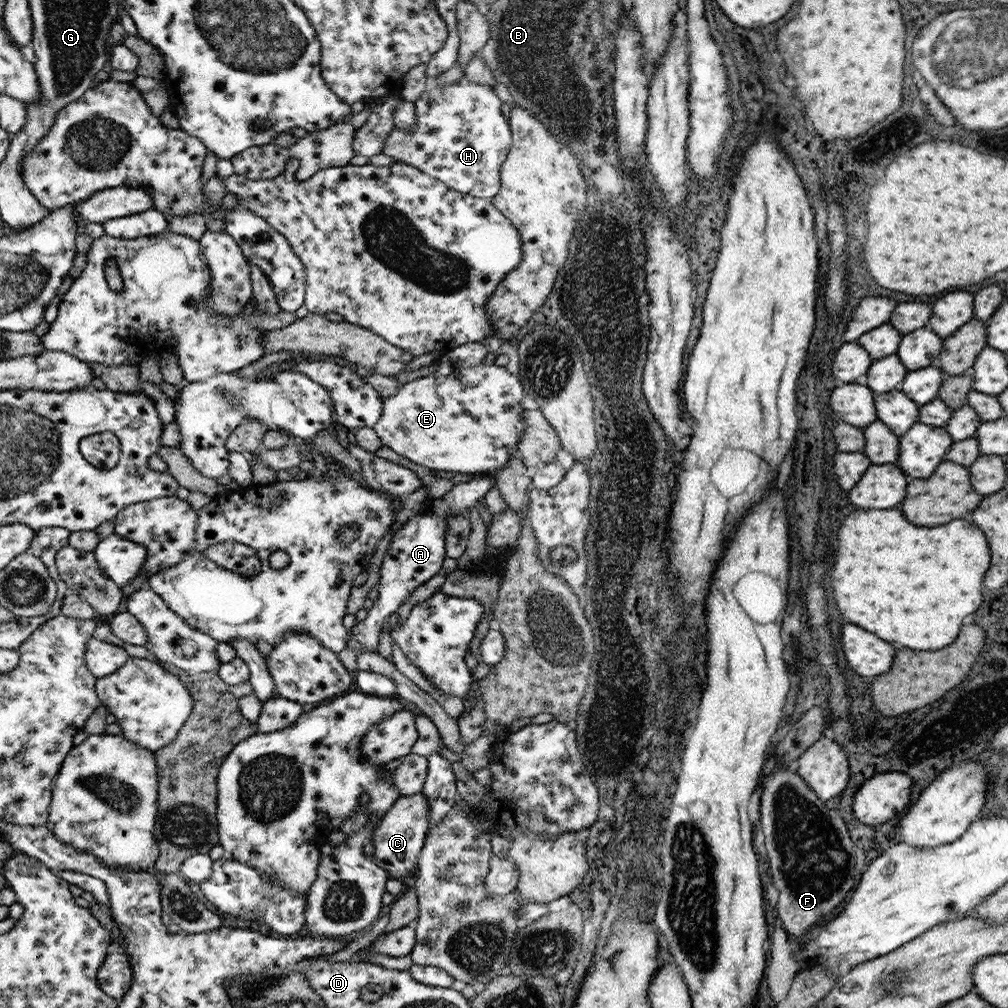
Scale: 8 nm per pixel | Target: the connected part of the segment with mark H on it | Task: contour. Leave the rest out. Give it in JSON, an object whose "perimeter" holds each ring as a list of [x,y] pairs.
{"perimeter":[[[430,78],[422,96],[414,103],[417,116],[414,129],[408,133],[394,126],[381,153],[416,166],[455,191],[492,200],[501,190],[501,167],[504,166],[508,151],[512,150],[510,146],[513,146],[510,126],[500,112],[502,102],[498,100],[493,89],[469,81],[466,85],[456,83],[438,86],[435,78]]]}

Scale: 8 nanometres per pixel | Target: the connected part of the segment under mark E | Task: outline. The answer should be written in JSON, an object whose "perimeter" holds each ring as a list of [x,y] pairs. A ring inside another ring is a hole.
{"perimeter":[[[480,341],[456,347],[441,355],[440,364],[433,374],[405,383],[394,396],[385,399],[384,414],[373,427],[382,444],[432,471],[494,476],[500,468],[506,468],[526,428],[523,417],[526,409],[520,403],[526,394],[521,379],[512,375],[506,367],[484,363],[490,349],[490,346]]]}

